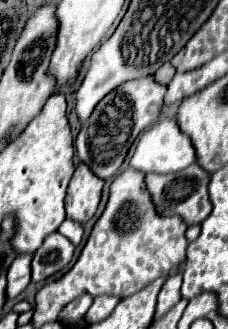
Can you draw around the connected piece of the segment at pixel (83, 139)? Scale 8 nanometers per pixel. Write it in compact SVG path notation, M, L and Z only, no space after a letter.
M154 76L128 80L120 84L116 90L112 90L110 94L106 94L106 98L102 98L96 110L92 112L92 118L88 118L88 122L82 124L76 136L74 148L80 162L92 168L92 172L102 180L114 176L122 166L136 136L158 120L164 104L164 94L166 94L166 86L160 86L154 80Z

